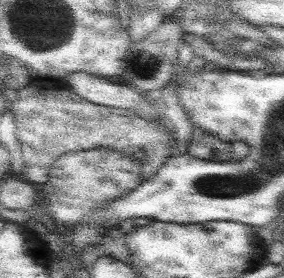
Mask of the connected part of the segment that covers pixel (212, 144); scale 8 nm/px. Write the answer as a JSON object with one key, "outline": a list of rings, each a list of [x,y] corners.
{"outline":[[[193,125],[192,140],[189,153],[200,160],[211,160],[214,163],[233,162],[232,143],[224,141],[220,137],[210,135],[200,125]]]}

